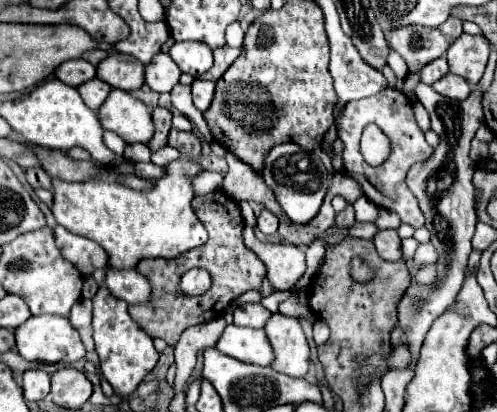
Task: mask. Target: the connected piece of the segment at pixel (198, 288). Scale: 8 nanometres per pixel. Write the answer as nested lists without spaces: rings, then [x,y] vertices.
[[[190,269],[180,279],[180,293],[186,297],[198,297],[212,287],[212,277],[206,269]]]

